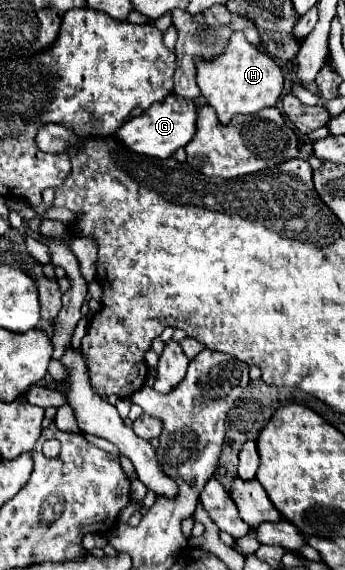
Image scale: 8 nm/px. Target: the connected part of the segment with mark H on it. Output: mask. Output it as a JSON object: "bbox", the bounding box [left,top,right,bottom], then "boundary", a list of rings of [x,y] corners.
{"bbox":[196,33,284,125],"boundary":[[[234,33],[222,57],[212,63],[202,61],[198,65],[196,81],[206,101],[214,107],[222,125],[228,125],[230,119],[238,113],[250,115],[258,113],[260,109],[274,107],[284,89],[284,73],[278,63],[266,53],[260,53],[254,45],[250,45],[242,33]]]}

